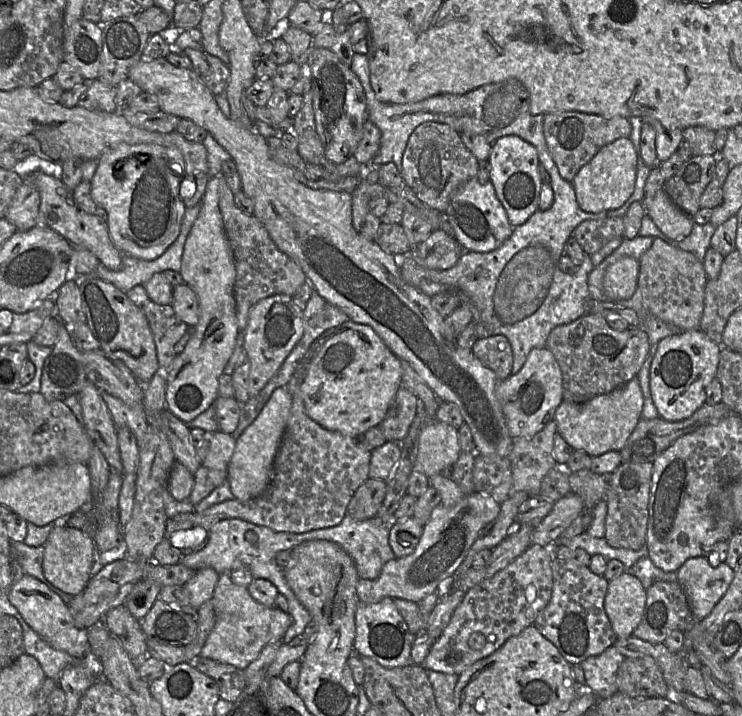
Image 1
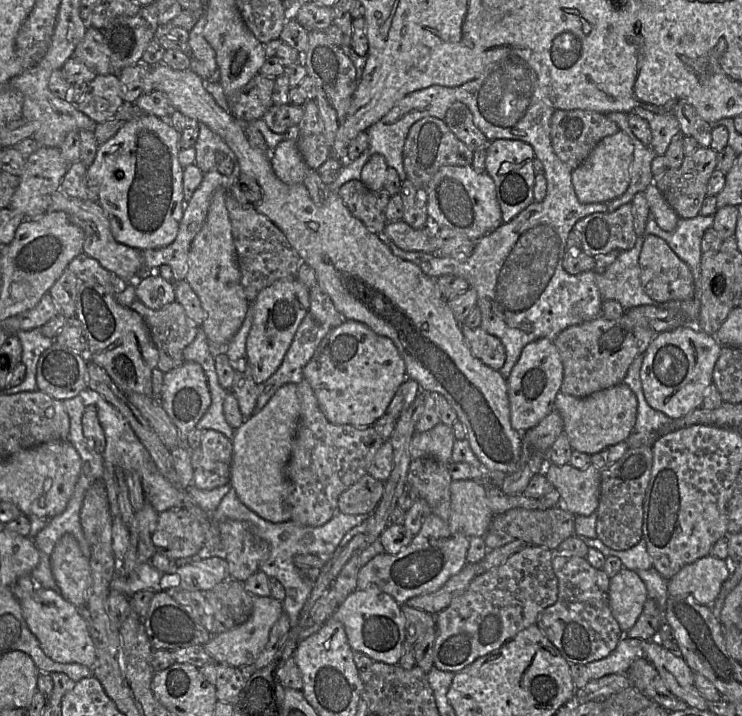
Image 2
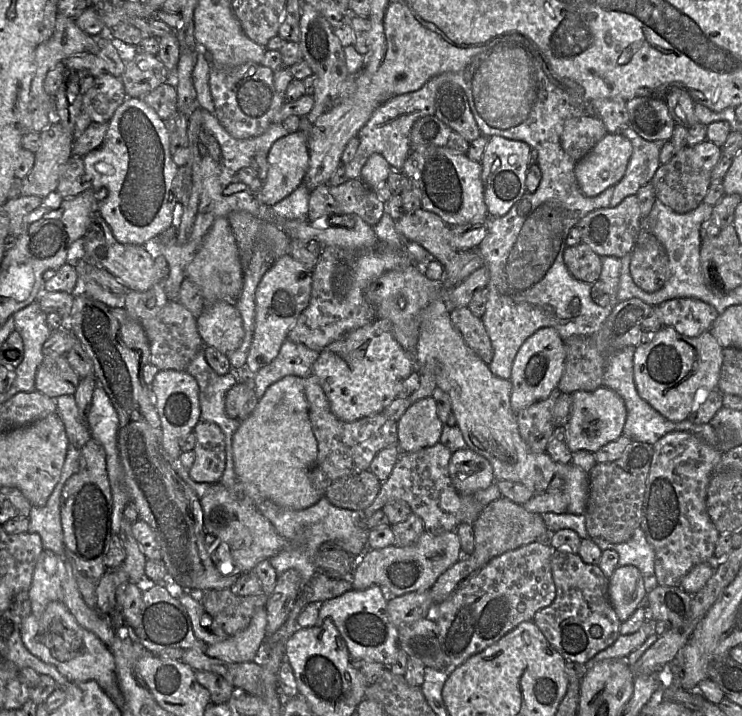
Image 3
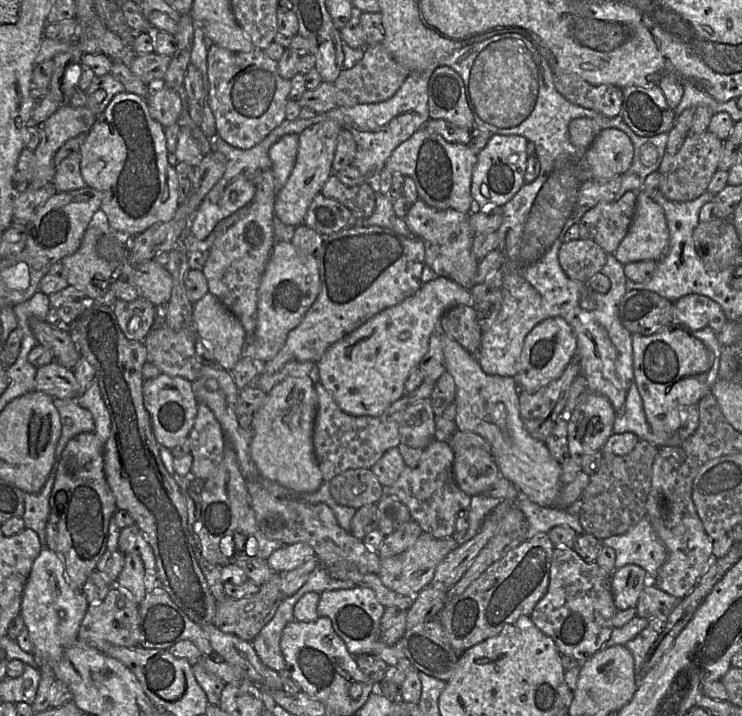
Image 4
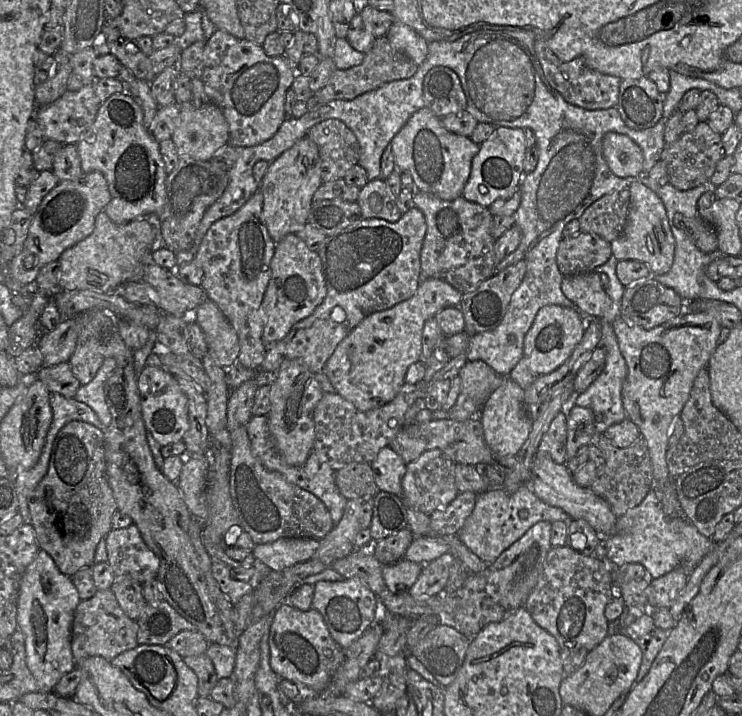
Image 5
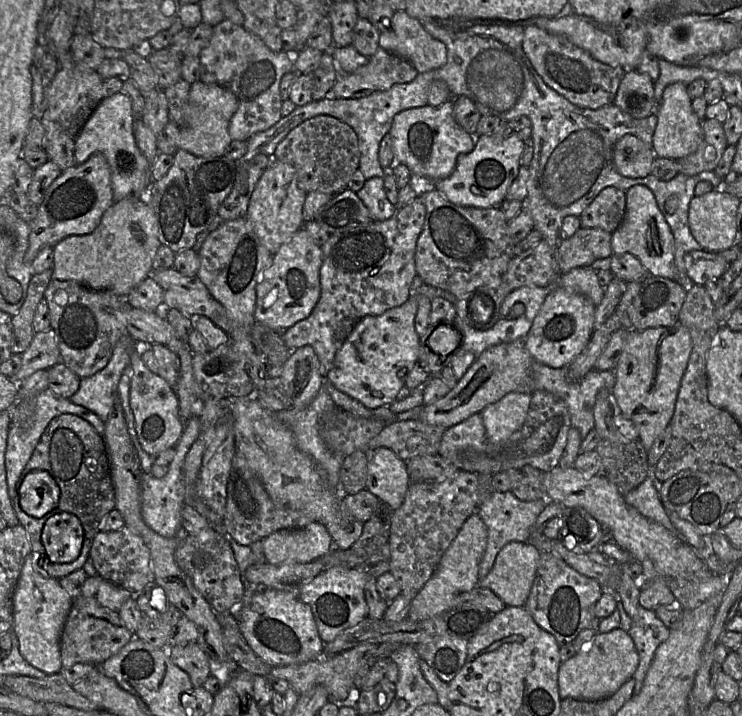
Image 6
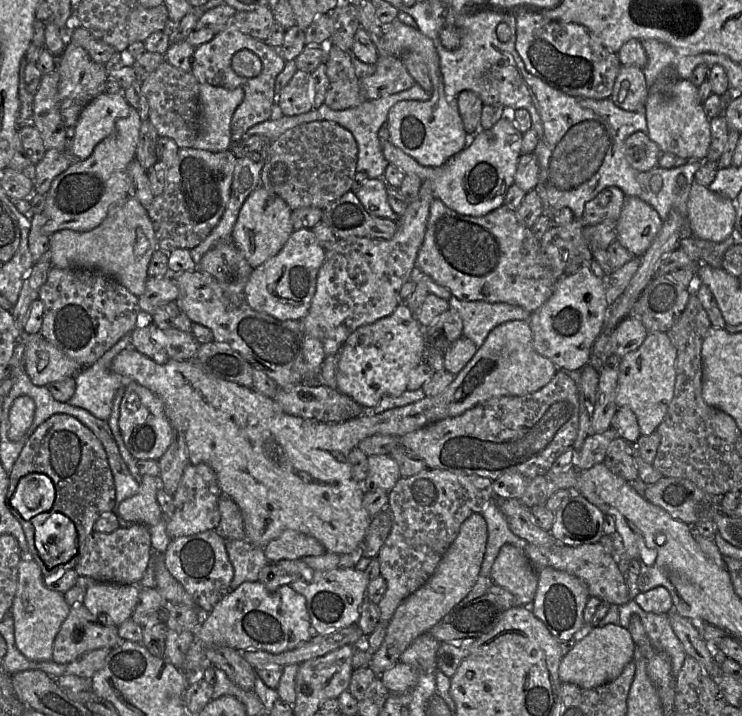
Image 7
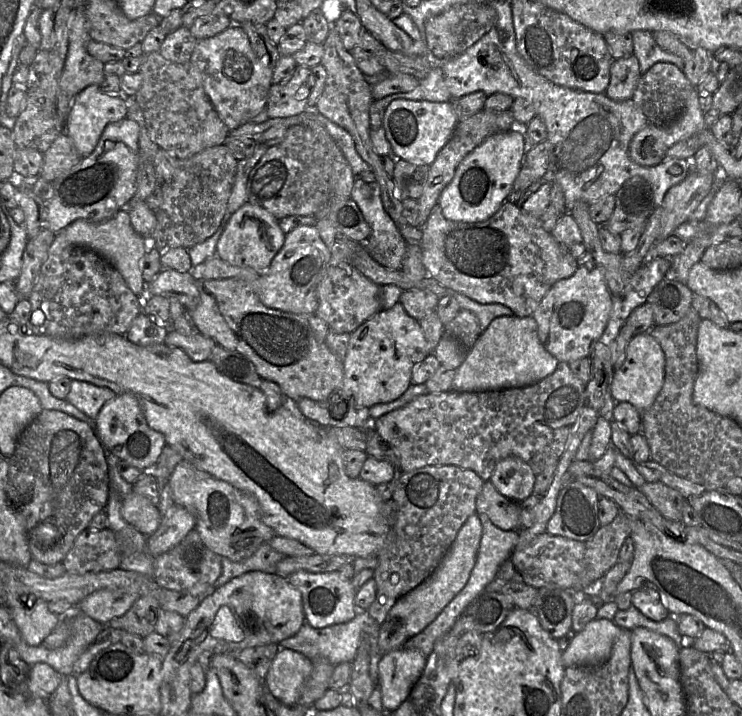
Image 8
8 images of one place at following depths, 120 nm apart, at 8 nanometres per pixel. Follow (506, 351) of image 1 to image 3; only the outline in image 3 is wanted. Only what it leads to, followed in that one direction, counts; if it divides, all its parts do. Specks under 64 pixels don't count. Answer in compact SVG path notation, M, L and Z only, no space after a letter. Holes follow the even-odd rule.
M467 306L452 308L450 318L466 344L489 364L493 359L494 350L483 320L475 316Z

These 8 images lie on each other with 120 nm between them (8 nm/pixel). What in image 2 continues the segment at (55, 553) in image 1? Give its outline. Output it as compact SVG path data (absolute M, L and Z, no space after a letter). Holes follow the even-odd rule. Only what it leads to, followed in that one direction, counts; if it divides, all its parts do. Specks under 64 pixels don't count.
M64 534L56 542L49 558L60 595L75 607L81 607L91 583L91 570L77 539L71 534Z

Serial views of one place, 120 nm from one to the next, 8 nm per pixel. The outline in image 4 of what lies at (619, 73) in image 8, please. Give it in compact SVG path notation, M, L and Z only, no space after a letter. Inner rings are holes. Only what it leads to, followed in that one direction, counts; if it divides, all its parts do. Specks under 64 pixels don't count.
M658 85L628 86L622 88L622 94L620 115L638 136L668 133L675 125L676 116Z

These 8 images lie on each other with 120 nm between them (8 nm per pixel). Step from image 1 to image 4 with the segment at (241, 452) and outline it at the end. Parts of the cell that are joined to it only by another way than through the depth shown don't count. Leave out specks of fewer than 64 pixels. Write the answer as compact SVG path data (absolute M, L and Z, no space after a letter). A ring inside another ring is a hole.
M289 376L267 393L251 422L251 459L266 479L296 492L312 493L322 484L313 445L313 429L317 415L317 395L309 376Z

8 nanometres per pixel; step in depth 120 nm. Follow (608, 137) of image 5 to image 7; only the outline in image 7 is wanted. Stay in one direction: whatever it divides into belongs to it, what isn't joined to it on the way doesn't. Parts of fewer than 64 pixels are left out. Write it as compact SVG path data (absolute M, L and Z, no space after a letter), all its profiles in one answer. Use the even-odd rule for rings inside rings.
M637 131L624 142L624 155L631 167L647 172L658 166L661 150L645 132Z

